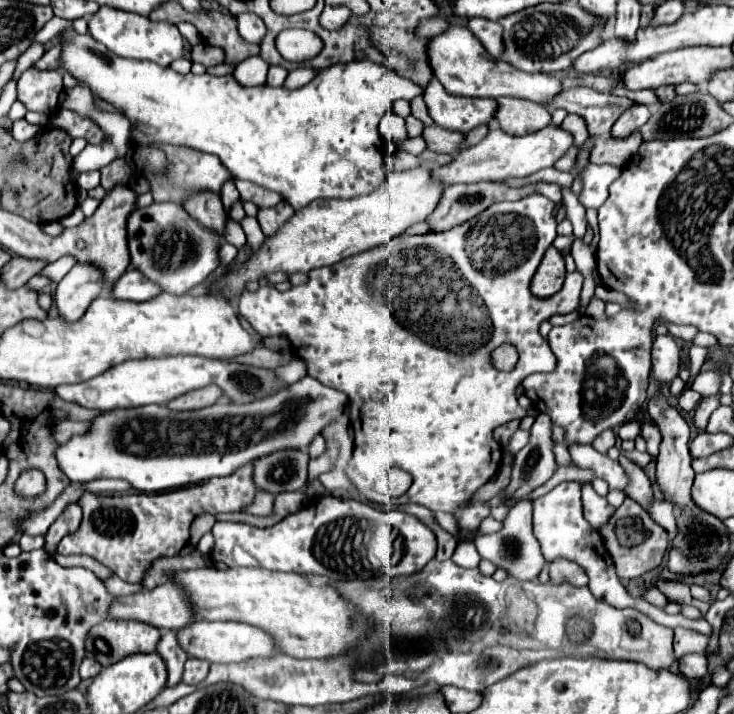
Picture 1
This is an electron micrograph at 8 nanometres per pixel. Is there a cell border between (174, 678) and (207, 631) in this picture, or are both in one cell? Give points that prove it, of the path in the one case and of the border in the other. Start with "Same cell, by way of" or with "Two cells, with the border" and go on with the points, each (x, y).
Two cells, with the border (176, 631), (177, 642), (181, 645), (181, 648), (183, 648), (183, 650), (185, 650), (185, 652), (190, 657)

